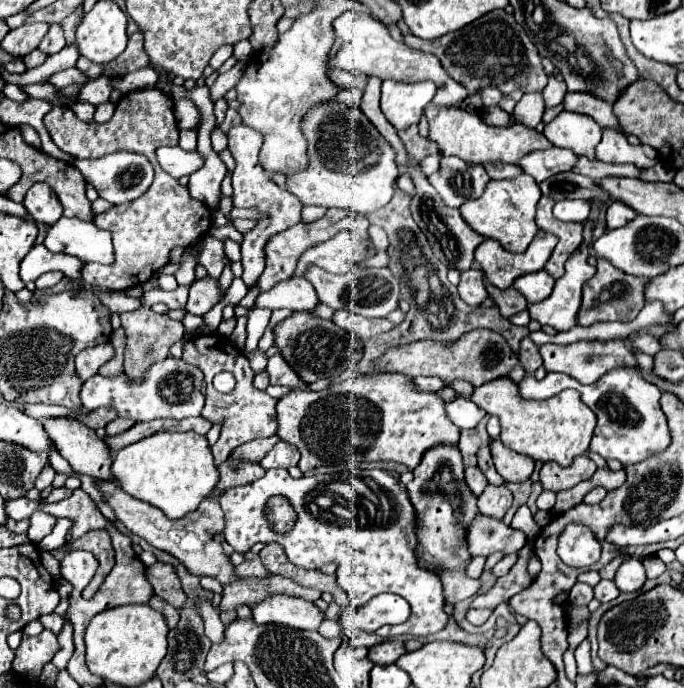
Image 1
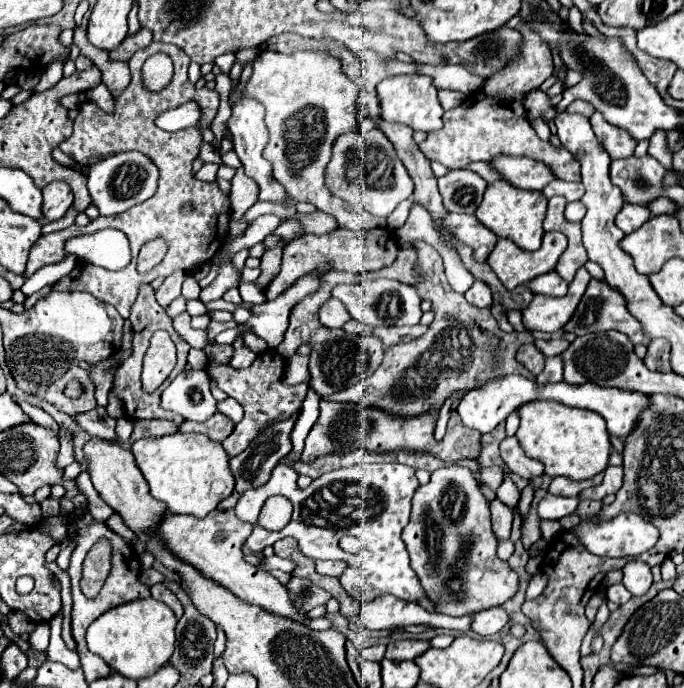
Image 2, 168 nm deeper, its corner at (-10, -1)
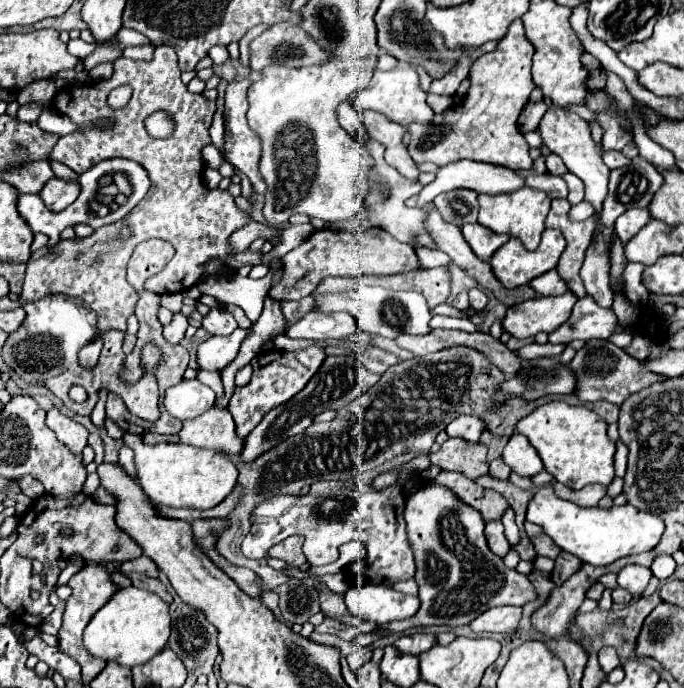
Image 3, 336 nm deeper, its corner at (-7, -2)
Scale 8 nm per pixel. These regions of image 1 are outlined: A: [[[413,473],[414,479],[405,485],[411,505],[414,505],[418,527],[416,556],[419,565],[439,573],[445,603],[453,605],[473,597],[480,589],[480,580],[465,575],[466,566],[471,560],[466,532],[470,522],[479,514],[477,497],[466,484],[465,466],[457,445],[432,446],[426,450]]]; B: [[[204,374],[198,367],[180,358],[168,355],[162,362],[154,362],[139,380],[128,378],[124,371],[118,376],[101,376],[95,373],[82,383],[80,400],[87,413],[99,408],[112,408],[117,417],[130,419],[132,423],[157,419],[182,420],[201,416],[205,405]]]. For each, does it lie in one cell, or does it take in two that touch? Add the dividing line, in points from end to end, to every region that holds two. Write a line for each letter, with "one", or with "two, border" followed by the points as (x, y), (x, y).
A: one
B: one

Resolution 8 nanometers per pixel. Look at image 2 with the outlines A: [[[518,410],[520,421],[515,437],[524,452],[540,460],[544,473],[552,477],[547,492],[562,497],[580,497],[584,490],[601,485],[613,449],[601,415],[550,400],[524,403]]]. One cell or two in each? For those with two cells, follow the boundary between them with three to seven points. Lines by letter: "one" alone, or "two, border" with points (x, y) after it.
A: two, border (602, 473), (599, 472), (591, 478), (583, 480), (576, 480), (561, 475), (552, 478)

